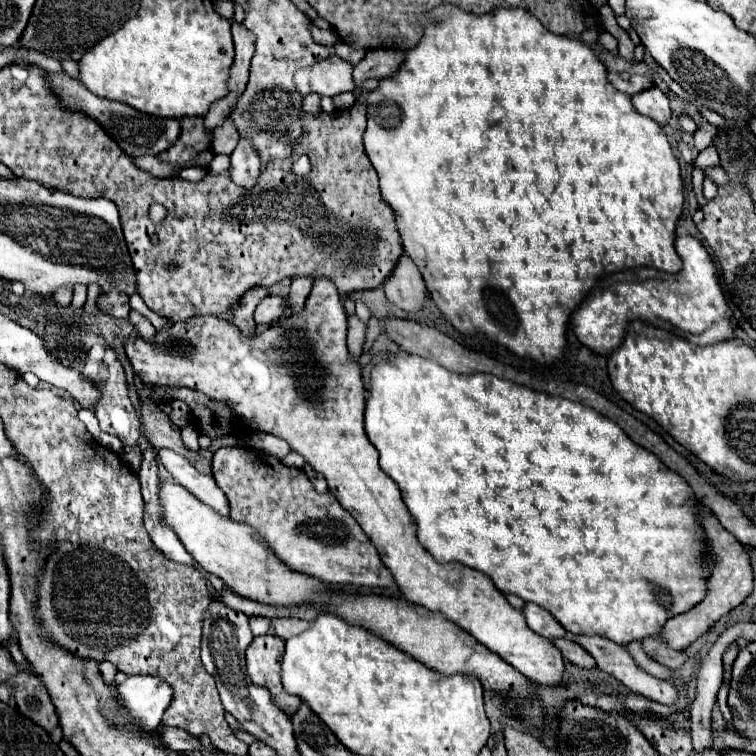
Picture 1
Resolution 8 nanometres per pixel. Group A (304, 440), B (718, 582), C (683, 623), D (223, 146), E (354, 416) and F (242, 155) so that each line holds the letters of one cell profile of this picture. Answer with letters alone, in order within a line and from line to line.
A E
B C
D
F

